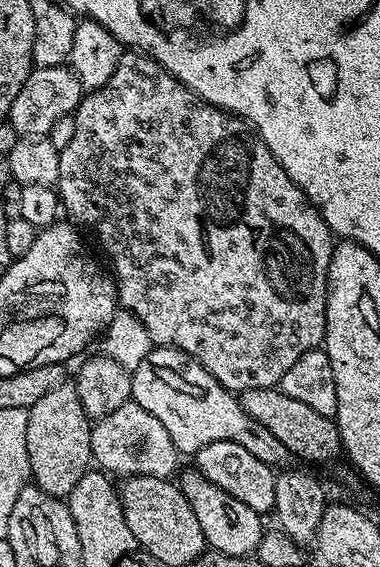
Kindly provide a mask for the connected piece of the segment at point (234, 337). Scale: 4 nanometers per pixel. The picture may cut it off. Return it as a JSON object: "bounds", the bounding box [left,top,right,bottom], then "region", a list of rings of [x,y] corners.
{"bounds":[54,49,334,393],"region":[[[135,49],[121,57],[118,69],[114,69],[114,77],[110,77],[106,85],[87,92],[81,98],[72,117],[74,137],[65,148],[59,150],[58,177],[54,184],[60,196],[60,206],[73,224],[81,228],[89,227],[96,234],[101,249],[112,262],[119,306],[132,313],[145,326],[155,346],[182,349],[198,360],[225,389],[239,393],[277,386],[282,377],[286,377],[290,365],[302,357],[302,353],[315,351],[323,344],[328,266],[334,246],[332,230],[326,225],[320,210],[304,196],[298,185],[294,185],[294,181],[290,181],[274,153],[270,153],[267,145],[245,120],[195,95],[161,63]]]}

